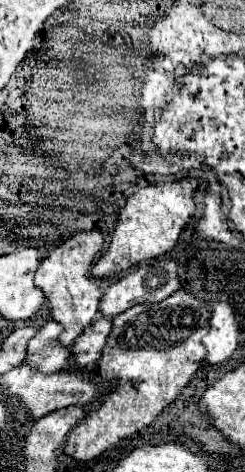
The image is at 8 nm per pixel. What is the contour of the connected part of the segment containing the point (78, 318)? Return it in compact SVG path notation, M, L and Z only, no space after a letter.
M81 231L67 239L63 245L59 245L47 259L39 263L39 269L35 271L35 285L45 293L45 299L49 301L51 319L63 325L63 333L59 335L61 345L69 347L93 323L93 319L97 319L103 289L91 277L91 267L93 261L99 257L101 249L103 249L101 233Z

